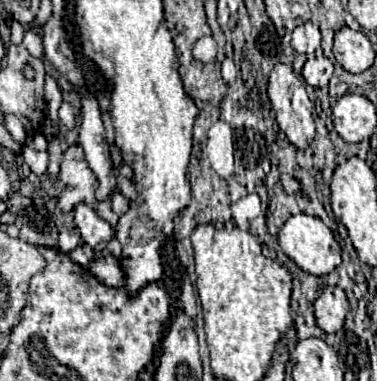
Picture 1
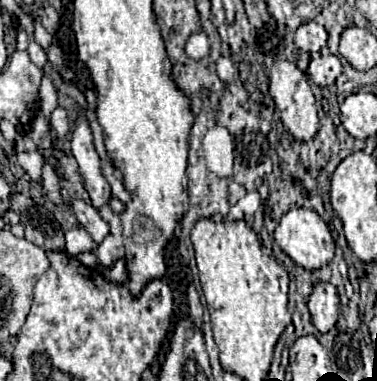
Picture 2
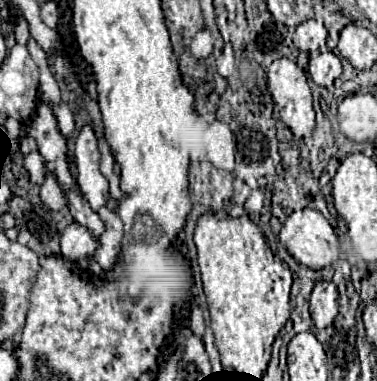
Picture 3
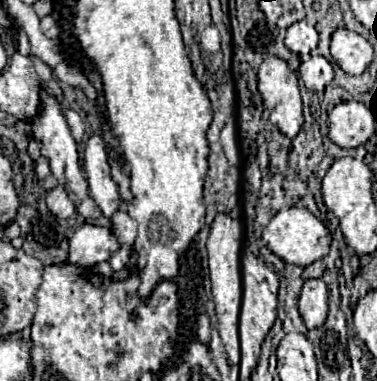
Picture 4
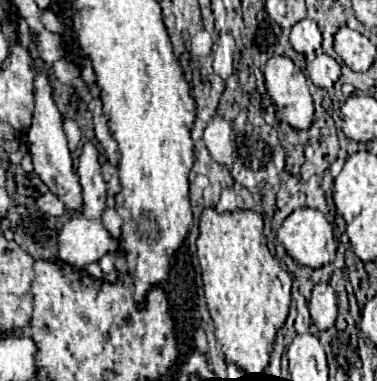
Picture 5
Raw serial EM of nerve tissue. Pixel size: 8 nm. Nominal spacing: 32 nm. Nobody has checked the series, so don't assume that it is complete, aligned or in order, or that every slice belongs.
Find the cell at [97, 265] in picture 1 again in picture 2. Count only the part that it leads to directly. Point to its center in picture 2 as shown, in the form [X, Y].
[118, 273]

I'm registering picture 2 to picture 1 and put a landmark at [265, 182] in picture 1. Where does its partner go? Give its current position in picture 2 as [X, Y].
[266, 180]

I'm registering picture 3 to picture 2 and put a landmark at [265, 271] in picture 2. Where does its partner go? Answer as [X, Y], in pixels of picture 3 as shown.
[269, 271]

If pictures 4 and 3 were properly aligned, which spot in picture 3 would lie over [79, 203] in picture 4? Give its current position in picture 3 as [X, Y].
[69, 199]

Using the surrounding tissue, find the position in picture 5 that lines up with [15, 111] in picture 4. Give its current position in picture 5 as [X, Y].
[12, 121]

